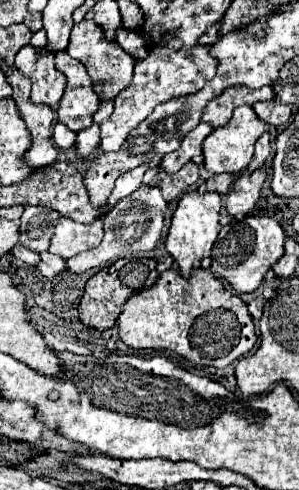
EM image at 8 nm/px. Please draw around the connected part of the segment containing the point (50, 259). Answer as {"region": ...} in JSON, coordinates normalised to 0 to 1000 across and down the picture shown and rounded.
{"region":[[[137,516],[137,533],[124,537],[124,549],[151,561],[151,565],[184,565],[191,557],[204,557],[217,549],[217,529],[191,524],[177,516]]]}

